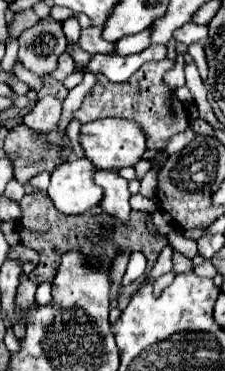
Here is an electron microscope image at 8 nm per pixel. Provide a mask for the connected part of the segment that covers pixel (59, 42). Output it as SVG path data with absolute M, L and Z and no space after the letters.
M52 17L38 21L18 37L18 63L38 75L50 75L58 67L58 57L66 49L62 27Z

